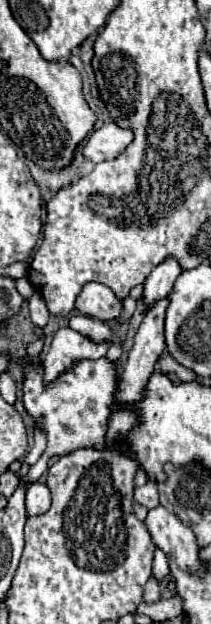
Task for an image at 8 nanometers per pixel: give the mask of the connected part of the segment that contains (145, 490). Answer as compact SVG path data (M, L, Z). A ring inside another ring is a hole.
M150 477L143 487L135 487L135 501L147 509L153 509L159 505L157 482L154 477Z

